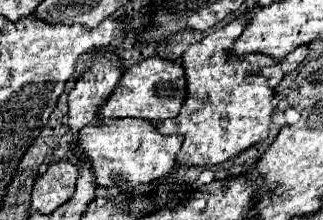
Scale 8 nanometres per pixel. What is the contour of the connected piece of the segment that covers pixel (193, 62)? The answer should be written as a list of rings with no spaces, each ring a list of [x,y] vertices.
[[[239,17],[231,21],[229,25],[221,27],[219,31],[203,37],[201,41],[193,43],[185,53],[183,53],[183,69],[185,69],[185,79],[187,79],[187,97],[185,103],[179,111],[177,117],[161,121],[159,131],[161,133],[179,133],[183,135],[183,145],[181,151],[177,153],[177,165],[219,165],[241,151],[249,149],[253,143],[259,143],[267,137],[269,131],[269,115],[273,111],[271,97],[273,89],[267,85],[267,79],[259,75],[259,65],[263,55],[233,55],[229,49],[233,47],[233,41],[243,33],[247,25],[247,17]]]

